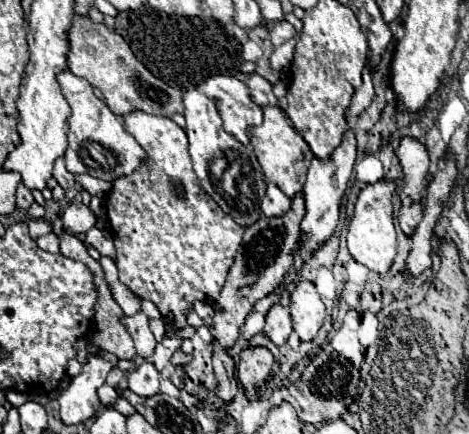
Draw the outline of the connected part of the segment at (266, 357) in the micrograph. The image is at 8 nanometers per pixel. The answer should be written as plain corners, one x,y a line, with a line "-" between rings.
265,347
245,349
241,353
241,361
237,365
237,377
239,383
245,387
245,395
249,399
253,399
257,387
267,381
271,367
273,367
273,355

